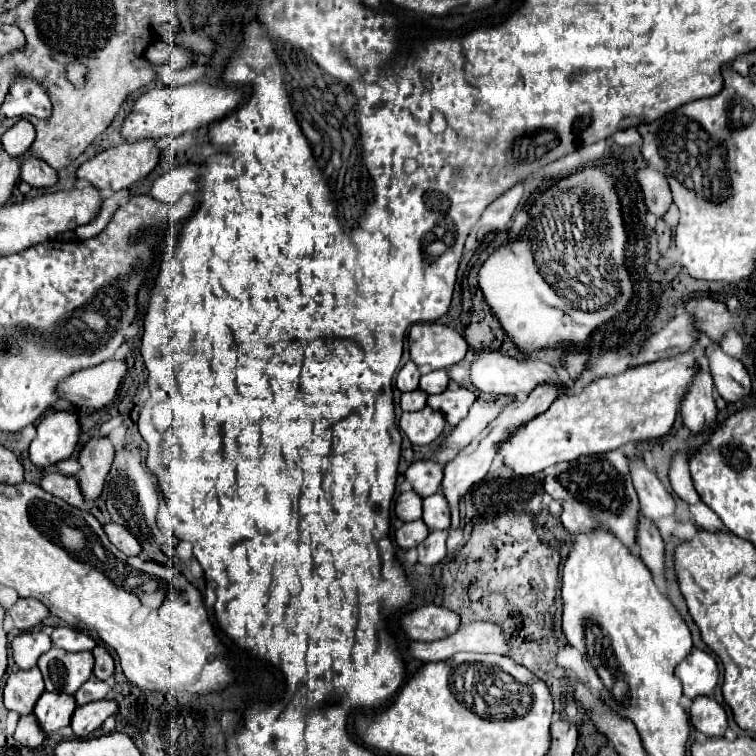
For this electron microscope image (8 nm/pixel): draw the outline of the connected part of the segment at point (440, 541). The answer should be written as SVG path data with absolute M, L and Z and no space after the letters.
M431 531L427 535L427 539L417 547L421 565L437 565L445 559L445 555L447 555L447 549L445 549L447 533L449 531Z

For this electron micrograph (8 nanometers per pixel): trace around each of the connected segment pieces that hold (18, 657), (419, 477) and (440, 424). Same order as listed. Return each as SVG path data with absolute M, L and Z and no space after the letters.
M39 629L31 633L21 633L11 641L11 655L19 669L35 667L41 653L47 653L49 649L51 649L51 637Z
M433 459L417 461L405 471L405 479L411 483L413 491L419 497L429 497L439 491L443 479L443 465Z
M423 407L421 411L413 413L403 413L399 425L413 445L433 443L445 429L443 415L439 411L433 411L431 407Z

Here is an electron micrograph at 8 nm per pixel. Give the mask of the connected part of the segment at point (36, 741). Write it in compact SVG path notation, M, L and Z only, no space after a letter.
M23 715L15 729L15 741L19 741L25 747L37 747L43 743L47 735L43 735L43 729L39 729L39 721L35 721L35 715Z

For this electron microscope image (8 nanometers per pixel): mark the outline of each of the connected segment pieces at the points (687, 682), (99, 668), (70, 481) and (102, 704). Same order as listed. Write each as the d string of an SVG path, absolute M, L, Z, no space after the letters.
M693 649L693 653L677 665L675 673L683 685L683 695L689 699L695 699L697 695L711 695L719 681L717 661L701 649Z
M95 647L93 649L93 657L95 657L95 667L93 667L93 675L101 681L105 681L107 677L113 675L113 669L115 669L115 663L113 663L113 657L109 655L107 649L103 647Z
M47 473L47 475L43 475L39 485L45 491L53 493L55 497L67 501L69 505L75 505L75 507L85 505L85 499L83 499L81 489L79 489L79 481L75 477L67 477L67 475L61 475L61 473Z
M101 699L101 701L93 701L87 705L81 705L75 709L73 717L71 717L71 727L73 733L77 737L87 737L93 731L97 731L103 721L111 715L117 713L117 701L115 699Z

